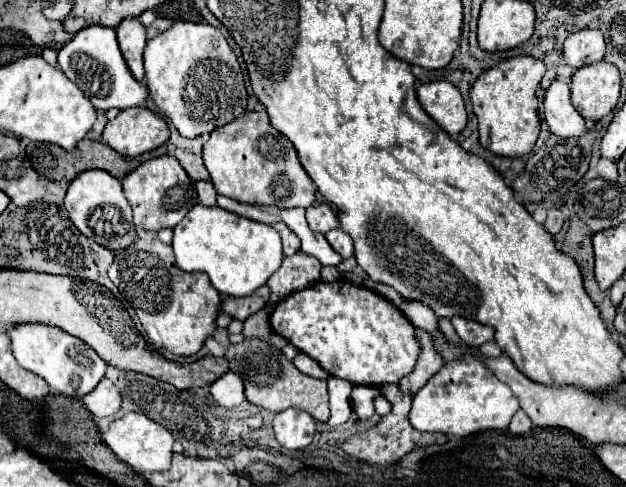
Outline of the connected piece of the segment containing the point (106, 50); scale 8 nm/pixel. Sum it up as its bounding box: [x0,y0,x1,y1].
[59,25,147,109]

